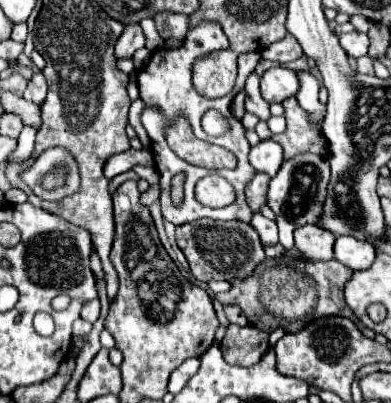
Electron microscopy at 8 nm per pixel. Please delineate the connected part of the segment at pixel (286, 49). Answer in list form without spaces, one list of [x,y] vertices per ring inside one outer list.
[[[287,34],[283,40],[279,42],[273,42],[269,48],[265,48],[261,52],[261,56],[265,60],[273,60],[273,62],[279,62],[279,64],[285,64],[285,62],[293,62],[297,58],[303,56],[303,50],[299,46],[299,42],[295,40],[295,36]]]

